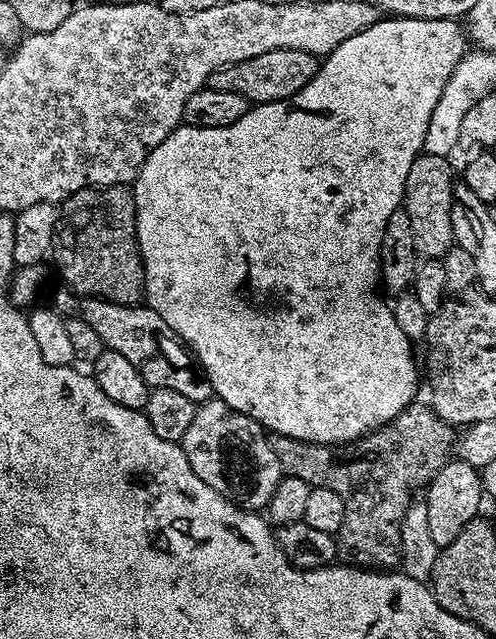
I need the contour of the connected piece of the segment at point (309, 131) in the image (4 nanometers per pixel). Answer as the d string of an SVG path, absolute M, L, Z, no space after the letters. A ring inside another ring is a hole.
M380 17L369 29L357 33L357 37L349 37L349 41L341 41L337 49L333 49L319 64L319 72L293 97L273 101L272 103L256 103L248 106L245 117L233 121L233 125L228 127L188 127L181 125L141 165L139 176L136 177L133 184L133 194L135 197L135 228L137 229L137 238L139 239L139 252L143 258L143 272L145 273L145 303L151 307L169 325L169 329L175 331L175 336L182 339L187 344L194 359L199 362L203 372L207 375L207 380L211 382L211 390L225 405L229 405L237 413L248 415L253 421L257 421L268 432L293 437L297 441L306 443L329 443L332 445L342 445L353 443L356 439L367 435L371 431L376 431L378 427L384 427L393 417L397 417L412 403L416 402L417 395L415 390L421 383L421 367L415 364L415 355L411 352L413 341L401 329L393 317L390 306L379 296L381 292L381 280L379 278L379 249L383 245L383 230L385 225L389 225L389 217L393 217L395 211L400 210L405 193L405 185L409 177L409 169L413 161L423 151L423 142L425 141L425 129L429 129L429 117L433 117L433 109L437 106L437 100L441 97L441 89L445 89L445 81L457 69L461 57L466 55L469 50L469 40L465 34L464 28L454 19L404 19L402 17Z

